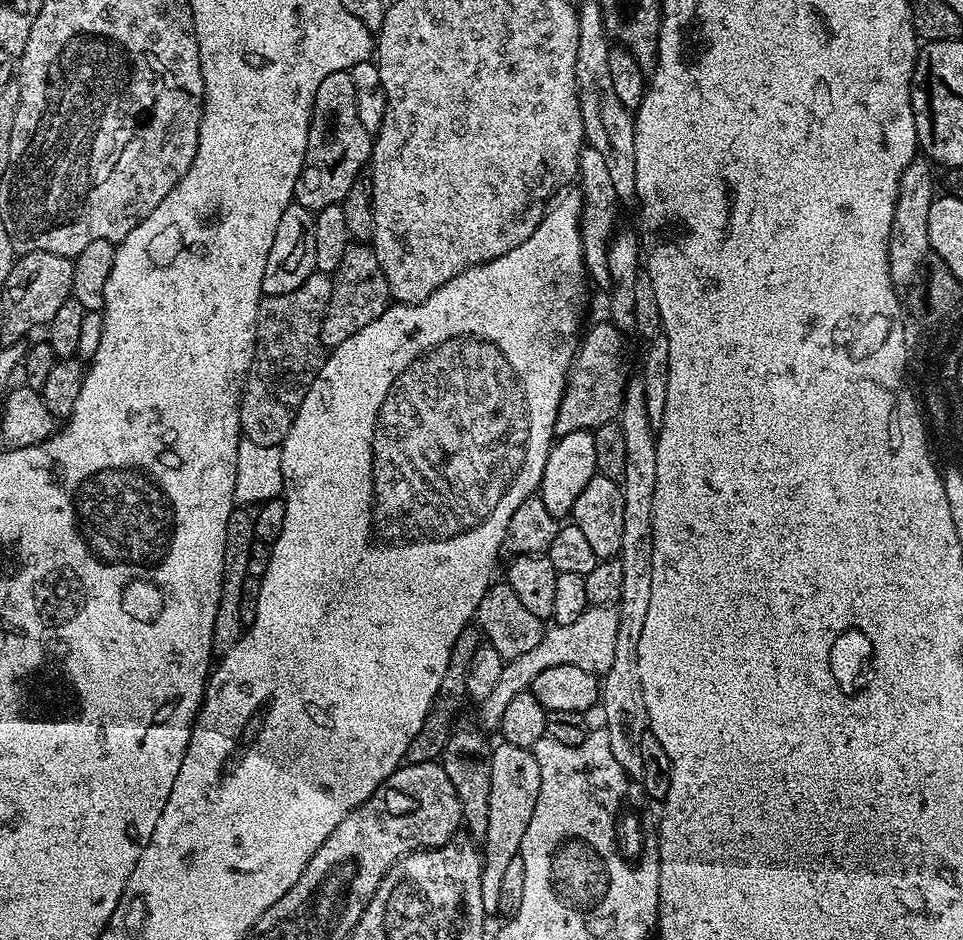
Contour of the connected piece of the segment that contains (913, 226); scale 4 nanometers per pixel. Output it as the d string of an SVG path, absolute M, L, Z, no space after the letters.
M917 155L915 160L906 166L906 170L900 179L898 186L898 198L894 206L894 222L892 233L888 243L888 261L890 262L890 278L892 285L896 287L897 293L904 294L904 291L915 285L920 269L924 261L930 255L928 243L930 242L930 206L938 195L936 184L932 181L934 165L927 156Z

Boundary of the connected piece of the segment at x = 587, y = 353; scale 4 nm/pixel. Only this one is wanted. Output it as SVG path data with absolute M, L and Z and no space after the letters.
M610 320L598 322L589 331L585 331L572 365L568 369L563 398L556 410L554 422L559 437L567 433L596 431L619 417L626 387L626 375L624 376L622 368L622 336L623 331Z

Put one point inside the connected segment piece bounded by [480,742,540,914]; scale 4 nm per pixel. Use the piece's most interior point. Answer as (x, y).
(514, 773)

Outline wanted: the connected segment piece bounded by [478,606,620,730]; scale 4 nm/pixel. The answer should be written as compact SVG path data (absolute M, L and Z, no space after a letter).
M589 606L576 622L570 625L555 625L549 627L544 633L542 642L538 642L538 646L534 646L526 654L518 654L518 658L507 661L505 663L502 674L499 675L499 681L495 683L494 690L491 694L486 694L486 698L479 701L480 708L480 724L479 727L484 730L499 729L502 722L502 713L506 711L506 706L518 694L529 691L534 682L534 678L538 678L538 674L542 674L542 670L550 670L550 666L579 666L587 672L603 674L610 670L610 662L614 662L614 645L618 639L618 618L619 611L615 607L595 607Z

